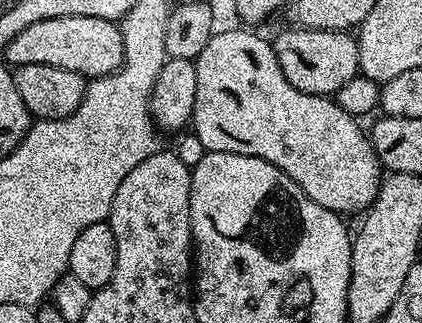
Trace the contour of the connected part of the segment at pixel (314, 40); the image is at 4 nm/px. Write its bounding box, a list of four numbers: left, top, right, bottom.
[272,27,359,97]

